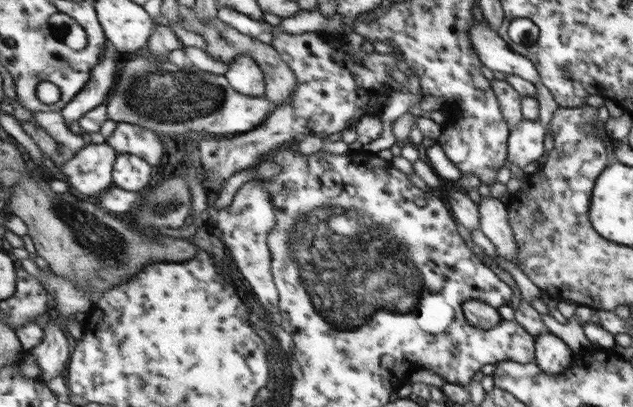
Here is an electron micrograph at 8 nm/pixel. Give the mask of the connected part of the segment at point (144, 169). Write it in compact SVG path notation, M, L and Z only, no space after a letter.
M120 154L114 168L116 186L125 190L140 192L153 180L153 165L144 157L134 154Z

